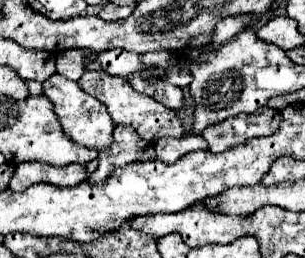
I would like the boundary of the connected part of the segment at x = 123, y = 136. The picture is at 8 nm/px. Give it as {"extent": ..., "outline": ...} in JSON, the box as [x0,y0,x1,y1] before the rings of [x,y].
{"extent":[87,125,155,183],"outline":[[[117,125],[113,131],[113,145],[99,153],[99,167],[95,173],[87,177],[87,183],[101,183],[105,181],[117,167],[135,161],[153,161],[155,151],[153,147],[143,141],[131,127]]]}

